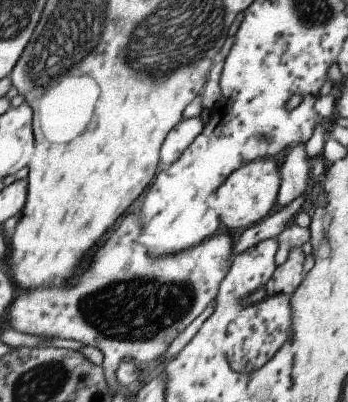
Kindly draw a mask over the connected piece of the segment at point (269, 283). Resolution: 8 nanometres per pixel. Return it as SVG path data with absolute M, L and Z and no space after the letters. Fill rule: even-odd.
M291 248L287 252L287 260L277 267L266 281L264 288L267 294L285 294L291 297L299 282L303 280L303 272L301 272L303 260L304 254L301 248Z

